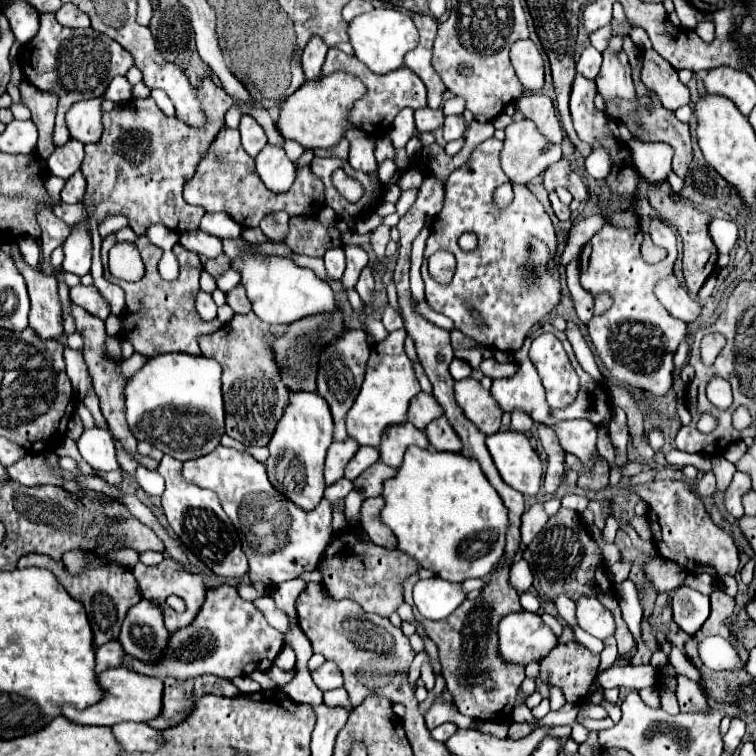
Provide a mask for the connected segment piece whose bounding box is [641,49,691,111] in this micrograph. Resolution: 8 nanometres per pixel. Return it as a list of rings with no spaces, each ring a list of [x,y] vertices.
[[[645,51],[643,57],[643,71],[641,81],[647,85],[649,91],[653,91],[661,103],[675,111],[683,105],[689,105],[691,93],[687,85],[683,85],[677,77],[677,71],[671,67],[669,61],[665,61],[657,51]]]

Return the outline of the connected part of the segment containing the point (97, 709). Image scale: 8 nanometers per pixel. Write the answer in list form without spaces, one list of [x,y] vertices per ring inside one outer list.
[[[117,667],[117,669],[109,669],[105,673],[99,675],[99,685],[105,689],[105,697],[79,711],[75,707],[63,707],[63,715],[79,725],[117,725],[123,721],[153,721],[155,717],[161,715],[161,693],[163,693],[163,681],[157,677],[145,677],[141,673],[133,673],[131,669]]]

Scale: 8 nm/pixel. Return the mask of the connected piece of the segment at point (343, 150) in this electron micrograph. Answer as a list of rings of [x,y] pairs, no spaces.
[[[343,138],[343,141],[337,143],[333,149],[313,149],[313,153],[315,153],[317,157],[339,157],[339,159],[347,159],[349,141]]]

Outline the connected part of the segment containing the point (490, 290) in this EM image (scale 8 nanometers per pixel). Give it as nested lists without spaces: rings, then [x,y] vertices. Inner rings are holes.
[[[495,137],[479,143],[471,157],[449,175],[443,209],[431,223],[421,275],[425,281],[427,303],[437,313],[453,319],[455,329],[473,337],[485,347],[513,353],[521,349],[531,327],[555,309],[561,299],[561,287],[553,259],[557,237],[553,223],[539,199],[525,185],[513,183],[515,197],[511,205],[499,209],[493,203],[495,189],[503,183],[509,183],[509,177],[505,177],[501,171],[501,145],[503,143]],[[463,233],[477,235],[479,247],[475,251],[465,253],[459,249],[457,239]],[[435,251],[449,251],[457,259],[455,277],[447,287],[433,281],[427,271],[427,259]],[[469,307],[481,315],[481,323],[473,319]]]

